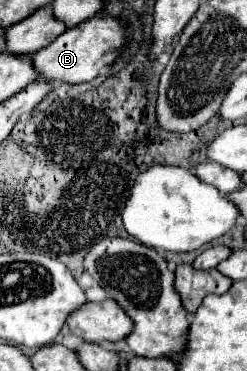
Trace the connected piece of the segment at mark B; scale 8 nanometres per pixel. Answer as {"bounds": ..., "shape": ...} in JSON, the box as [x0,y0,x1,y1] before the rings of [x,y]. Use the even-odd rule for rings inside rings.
{"bounds":[31,16,127,84],"shape":[[[109,16],[85,20],[79,26],[65,30],[55,42],[45,46],[43,50],[35,52],[31,56],[33,68],[47,82],[67,82],[67,84],[89,82],[117,60],[117,56],[125,48],[125,28],[127,24],[123,20],[109,18]]]}

